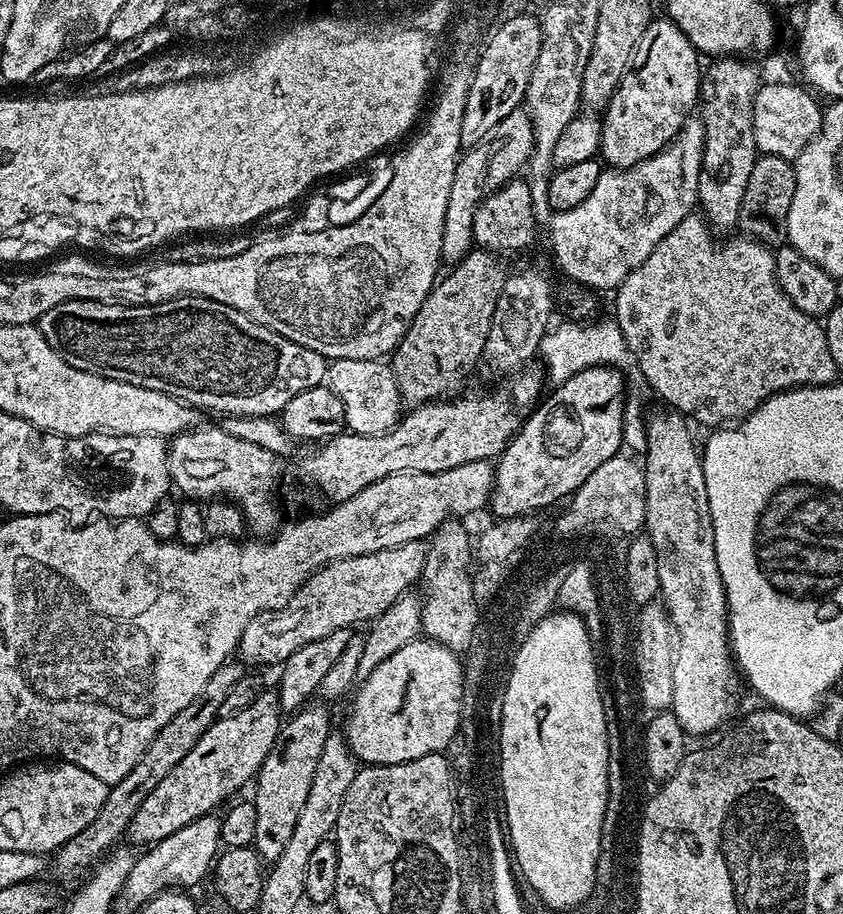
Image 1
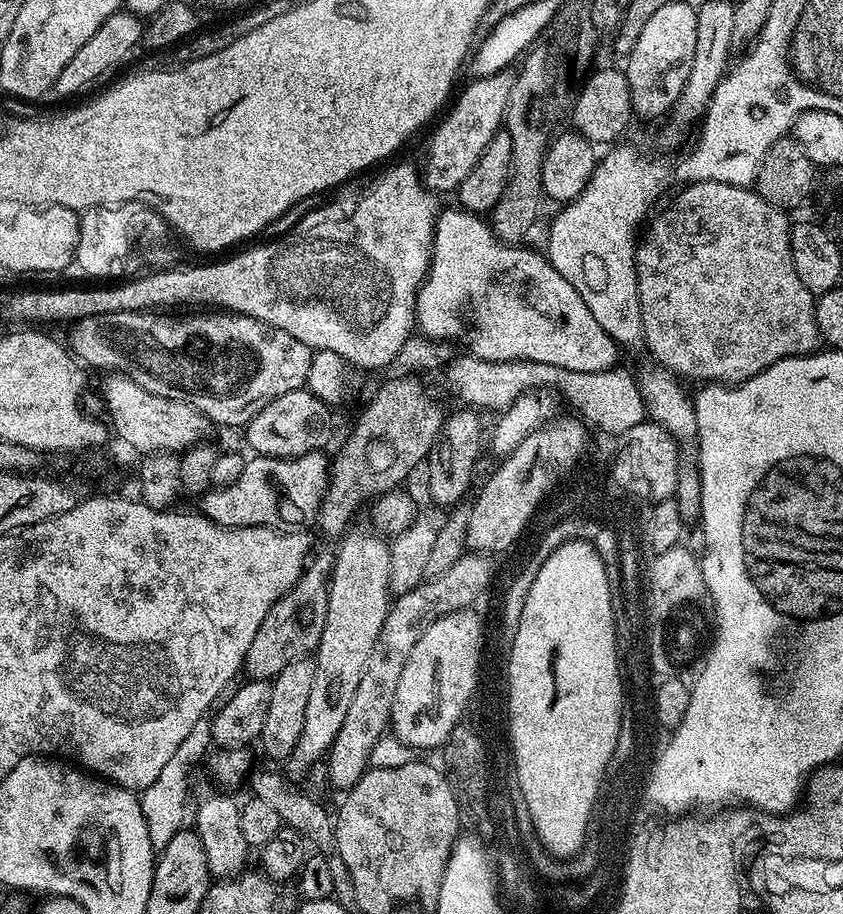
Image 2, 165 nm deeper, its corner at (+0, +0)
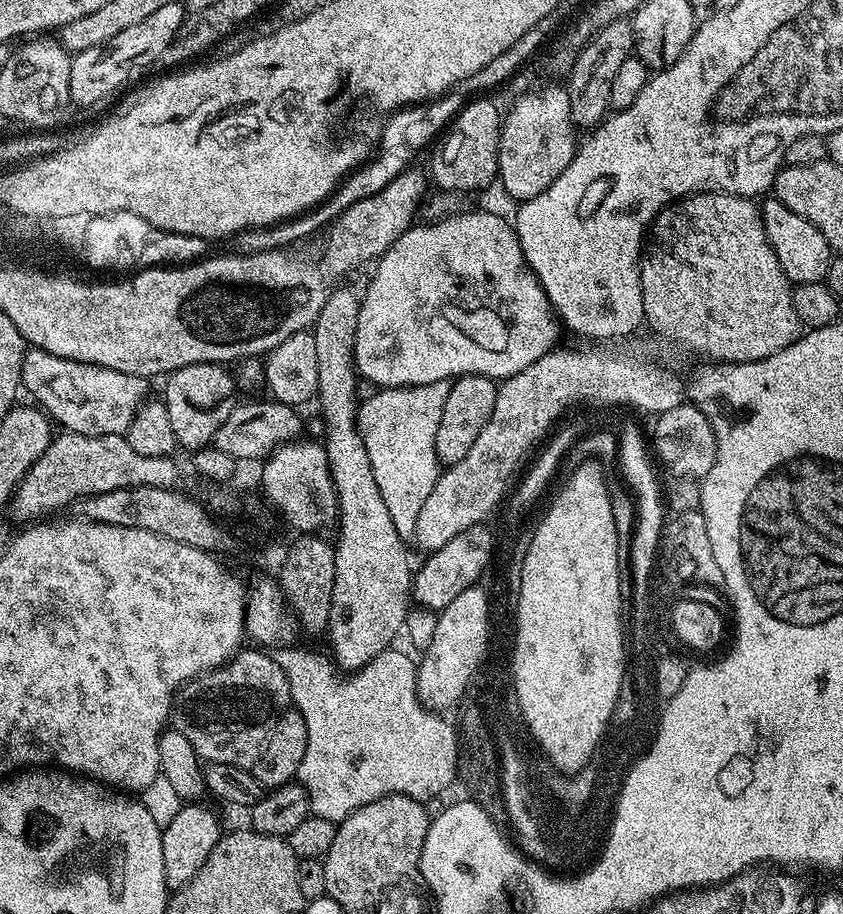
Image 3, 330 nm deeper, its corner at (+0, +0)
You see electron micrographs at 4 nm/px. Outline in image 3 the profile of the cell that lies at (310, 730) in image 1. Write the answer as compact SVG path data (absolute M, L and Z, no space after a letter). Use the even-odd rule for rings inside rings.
M333 287L332 293L326 298L326 306L322 306L322 310L318 314L315 324L312 325L310 331L314 338L314 358L316 359L316 394L318 397L318 405L320 404L320 412L324 415L324 432L322 443L326 454L328 455L328 472L332 475L332 481L336 484L336 497L338 498L338 506L340 507L340 515L338 517L338 529L340 533L334 541L334 551L336 553L336 565L334 566L334 594L332 595L332 605L330 606L330 618L328 619L328 627L326 629L326 637L328 636L328 644L332 647L330 653L331 659L334 661L337 669L355 670L365 668L370 661L378 654L382 654L393 643L392 640L396 635L401 635L404 627L404 620L408 617L410 611L410 593L412 590L412 581L414 579L413 565L408 565L408 552L406 549L406 541L398 534L398 530L394 530L394 518L390 518L390 510L386 510L386 502L382 502L382 494L378 490L378 482L374 482L374 470L370 466L370 456L366 454L366 448L360 437L360 431L356 428L356 414L358 411L358 396L356 400L356 380L358 381L358 373L356 370L356 355L354 354L354 342L356 341L356 327L358 326L358 310L360 309L361 297L358 292L352 288Z

